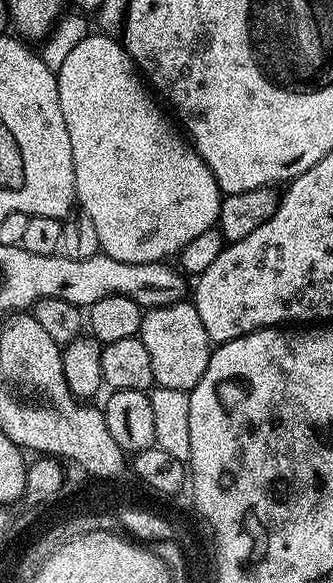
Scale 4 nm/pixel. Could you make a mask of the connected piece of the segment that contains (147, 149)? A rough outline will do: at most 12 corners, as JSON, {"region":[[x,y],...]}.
{"region":[[115,36],[55,70],[100,252],[172,259],[222,194]]}

